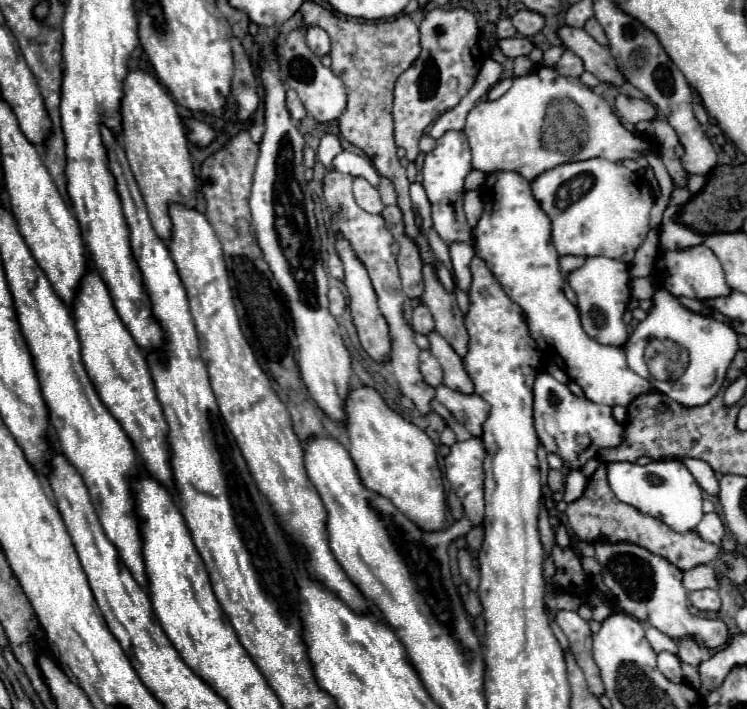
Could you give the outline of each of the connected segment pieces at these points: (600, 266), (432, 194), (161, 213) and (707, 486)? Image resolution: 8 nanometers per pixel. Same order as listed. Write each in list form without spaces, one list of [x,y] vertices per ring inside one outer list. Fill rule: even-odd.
[[[588,257],[586,263],[568,275],[570,287],[576,291],[578,297],[578,311],[582,317],[582,327],[594,341],[602,345],[622,347],[628,339],[626,325],[622,321],[626,303],[630,301],[630,287],[628,287],[628,265],[618,259],[608,257]]]
[[[446,131],[436,147],[426,153],[422,167],[422,187],[426,189],[428,201],[432,205],[432,223],[436,233],[446,245],[452,243],[472,243],[472,227],[466,221],[466,213],[462,207],[464,199],[464,179],[472,171],[472,155],[468,151],[468,139],[464,131]]]
[[[134,69],[124,79],[124,97],[120,101],[122,131],[120,139],[130,163],[130,169],[136,177],[140,193],[144,197],[152,227],[162,239],[170,237],[170,217],[168,203],[184,203],[194,207],[194,171],[188,153],[188,141],[184,135],[182,119],[176,111],[176,103],[168,91],[158,83],[154,75],[142,69]]]
[[[686,457],[686,459],[680,459],[688,471],[694,475],[694,479],[698,481],[698,485],[710,493],[710,495],[718,495],[718,483],[716,483],[716,477],[714,477],[714,471],[712,467],[702,461],[702,459],[692,459],[692,457]]]

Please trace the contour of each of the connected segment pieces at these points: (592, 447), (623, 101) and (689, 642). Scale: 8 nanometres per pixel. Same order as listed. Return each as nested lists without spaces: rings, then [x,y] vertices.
[[[540,373],[534,383],[534,421],[536,421],[536,433],[540,443],[548,453],[556,453],[564,465],[572,471],[580,471],[588,459],[598,457],[598,451],[604,447],[616,447],[620,443],[620,435],[624,435],[624,425],[618,423],[612,415],[612,407],[592,403],[586,397],[576,397],[564,383],[556,381],[550,373]]]
[[[616,95],[614,99],[614,111],[618,117],[626,119],[628,123],[636,125],[638,121],[650,121],[656,115],[654,105],[642,99],[628,99],[626,95]]]
[[[680,637],[680,639],[676,639],[676,643],[678,643],[678,657],[684,663],[698,665],[700,661],[704,661],[712,655],[712,653],[708,653],[708,649],[704,645],[694,641],[694,637]]]

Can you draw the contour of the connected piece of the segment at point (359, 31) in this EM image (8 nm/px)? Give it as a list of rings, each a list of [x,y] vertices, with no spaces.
[[[314,1],[302,3],[300,15],[304,15],[304,23],[324,29],[332,39],[332,71],[342,79],[348,95],[348,105],[338,117],[340,137],[360,147],[370,157],[376,171],[394,183],[400,207],[408,207],[410,183],[397,156],[392,133],[392,93],[400,73],[404,73],[420,55],[418,25],[410,15],[400,15],[390,21],[352,21]]]

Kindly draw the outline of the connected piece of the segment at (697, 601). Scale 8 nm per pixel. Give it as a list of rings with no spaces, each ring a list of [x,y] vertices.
[[[700,589],[700,591],[692,591],[688,597],[690,597],[690,603],[692,603],[698,611],[704,611],[704,613],[718,611],[720,605],[722,605],[722,599],[720,599],[720,595],[718,595],[716,589]]]

